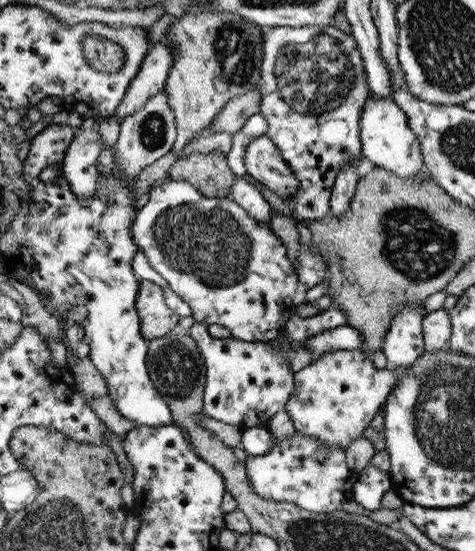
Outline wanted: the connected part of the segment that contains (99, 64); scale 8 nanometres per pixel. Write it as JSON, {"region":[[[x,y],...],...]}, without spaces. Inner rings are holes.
{"region":[[[85,34],[81,45],[85,51],[85,61],[95,71],[117,73],[125,63],[125,50],[109,38],[103,38],[97,34]]]}

